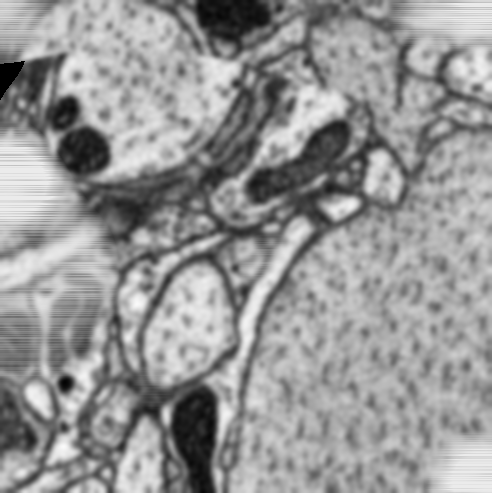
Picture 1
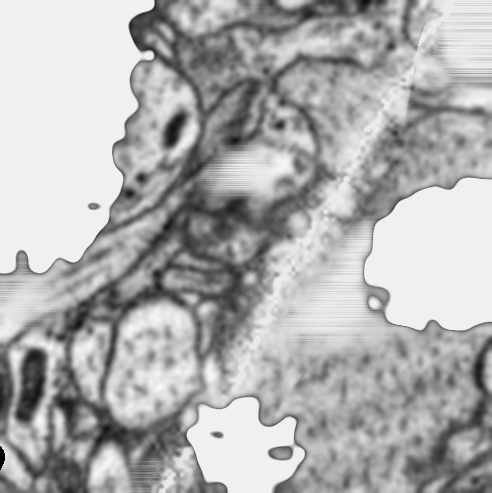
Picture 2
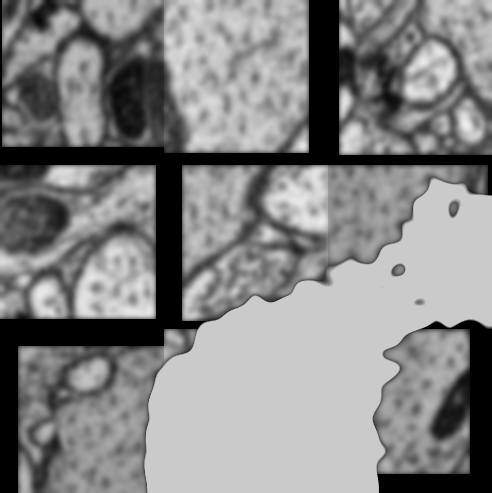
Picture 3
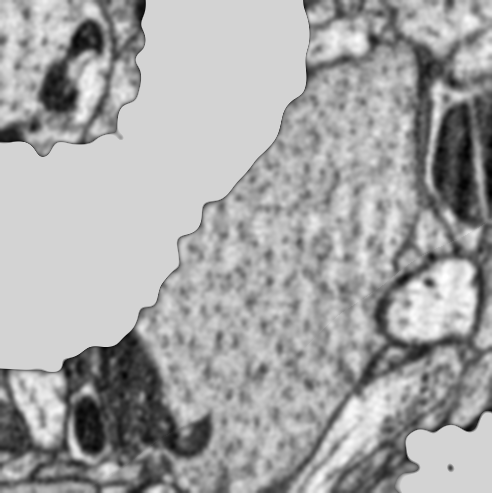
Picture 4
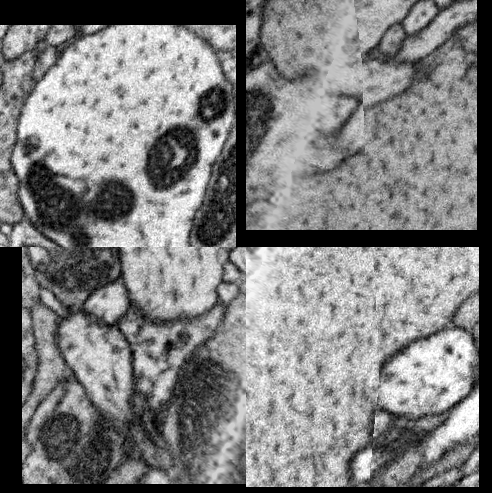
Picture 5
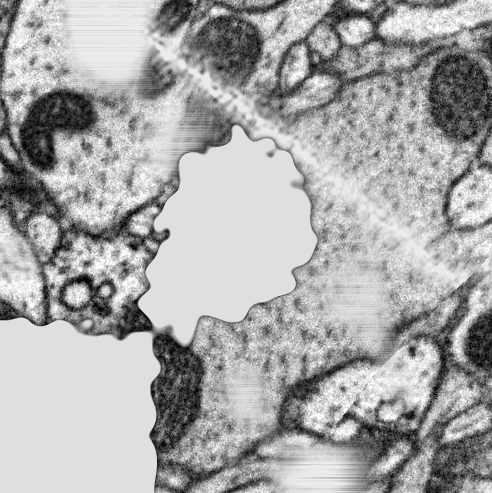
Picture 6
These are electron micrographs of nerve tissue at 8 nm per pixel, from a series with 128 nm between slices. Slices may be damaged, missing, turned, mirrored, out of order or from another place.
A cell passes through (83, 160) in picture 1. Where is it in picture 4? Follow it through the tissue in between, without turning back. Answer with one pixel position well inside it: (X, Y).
(7, 73)

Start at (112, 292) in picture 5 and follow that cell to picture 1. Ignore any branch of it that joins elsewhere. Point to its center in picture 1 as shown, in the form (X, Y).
(141, 285)

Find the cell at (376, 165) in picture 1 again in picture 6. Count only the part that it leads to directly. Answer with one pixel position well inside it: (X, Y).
(298, 64)

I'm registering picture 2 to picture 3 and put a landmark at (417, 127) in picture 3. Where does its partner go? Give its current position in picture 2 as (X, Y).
(277, 198)

